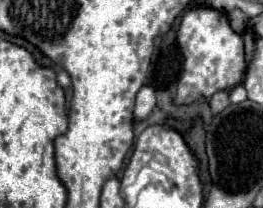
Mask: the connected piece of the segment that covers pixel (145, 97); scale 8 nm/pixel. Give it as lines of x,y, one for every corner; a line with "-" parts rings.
141,87
139,95
137,95
137,103
135,103
135,111
133,117
135,121
145,121
149,117
149,113
155,107
155,91
151,87

